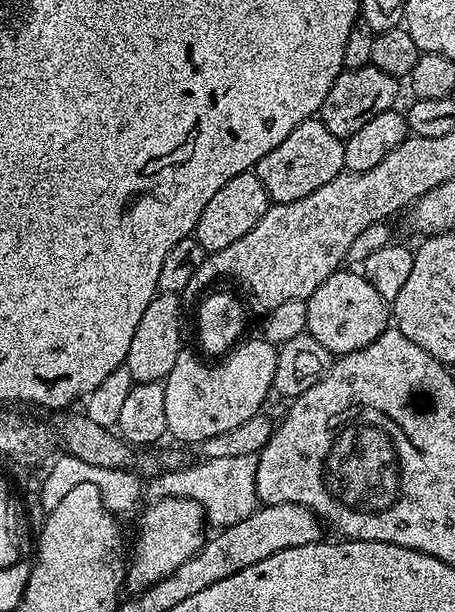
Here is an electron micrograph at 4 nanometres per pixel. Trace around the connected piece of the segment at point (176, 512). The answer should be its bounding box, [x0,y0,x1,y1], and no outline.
[124,496,206,593]

